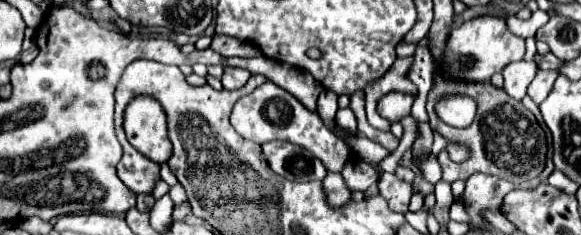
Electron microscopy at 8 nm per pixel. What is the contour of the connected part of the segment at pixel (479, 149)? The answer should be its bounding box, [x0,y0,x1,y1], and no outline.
[426,78,548,184]

